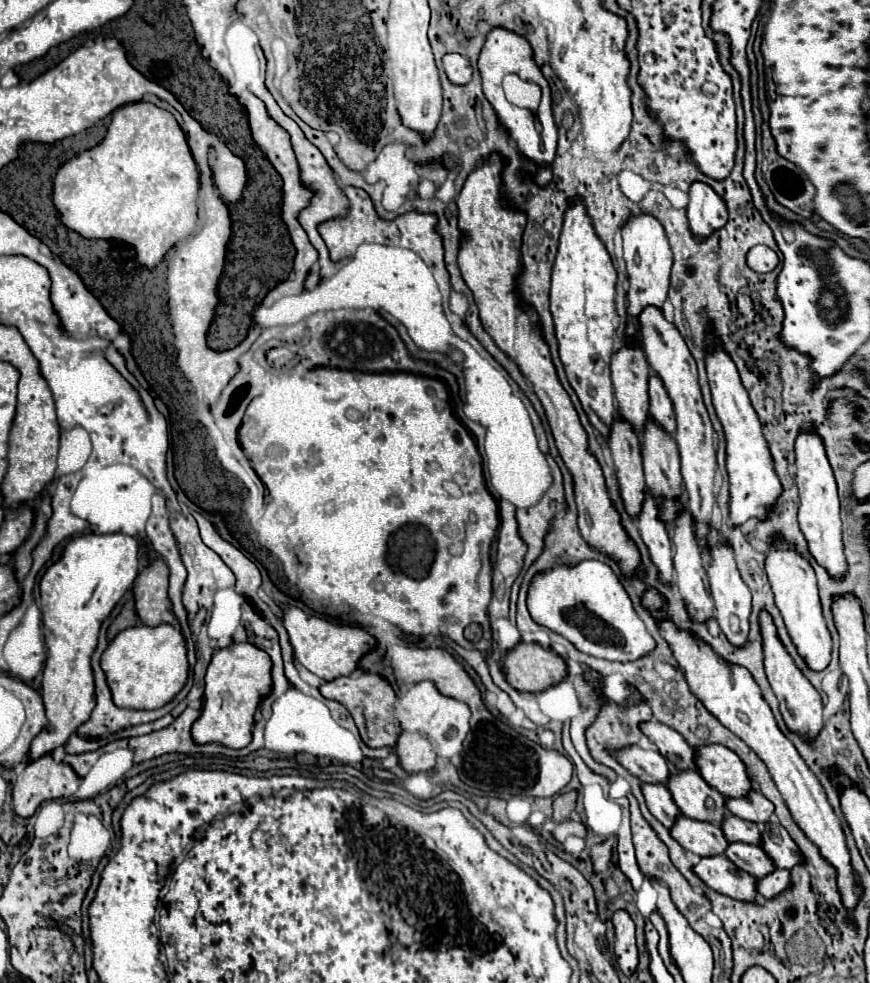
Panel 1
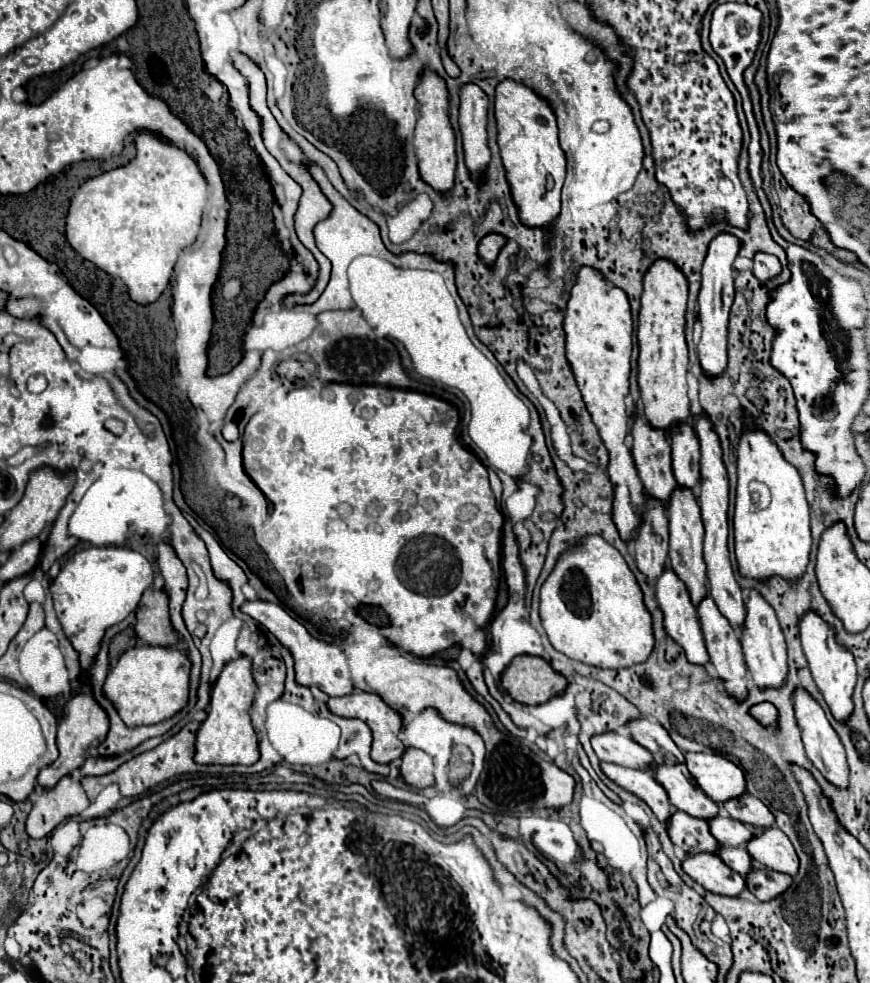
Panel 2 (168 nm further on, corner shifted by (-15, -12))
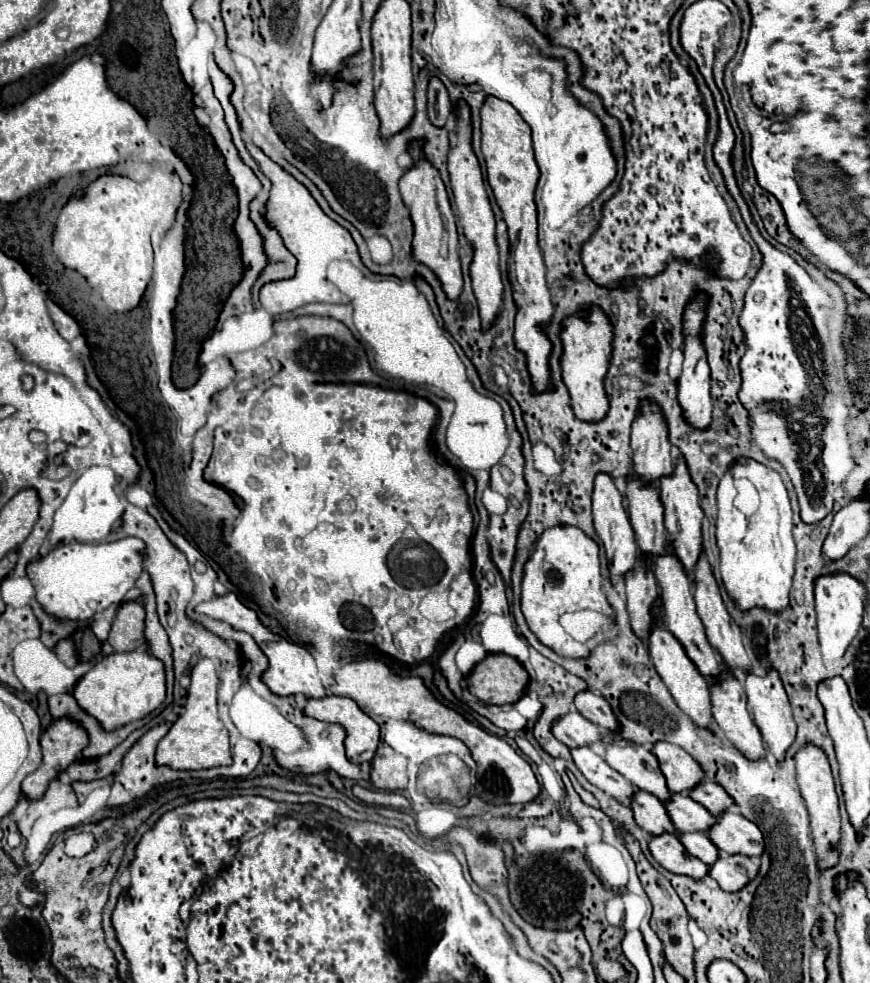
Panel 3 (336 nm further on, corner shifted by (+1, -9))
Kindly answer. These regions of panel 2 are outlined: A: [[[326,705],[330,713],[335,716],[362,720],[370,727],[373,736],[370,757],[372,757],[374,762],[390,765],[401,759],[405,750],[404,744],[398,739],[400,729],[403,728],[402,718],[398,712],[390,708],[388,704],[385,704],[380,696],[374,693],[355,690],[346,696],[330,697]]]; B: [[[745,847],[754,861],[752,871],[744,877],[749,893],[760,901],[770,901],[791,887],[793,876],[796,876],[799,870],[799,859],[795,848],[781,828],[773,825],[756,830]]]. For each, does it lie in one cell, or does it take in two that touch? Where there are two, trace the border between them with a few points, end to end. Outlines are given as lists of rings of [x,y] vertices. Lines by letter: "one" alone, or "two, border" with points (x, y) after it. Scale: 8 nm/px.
A: one
B: two, border (754, 862), (759, 862), (765, 867), (787, 873), (792, 877)

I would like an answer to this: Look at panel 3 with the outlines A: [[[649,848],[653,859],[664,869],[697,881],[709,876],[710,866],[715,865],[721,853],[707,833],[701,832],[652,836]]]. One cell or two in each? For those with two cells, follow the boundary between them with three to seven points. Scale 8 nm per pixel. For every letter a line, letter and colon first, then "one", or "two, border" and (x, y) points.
A: two, border (679, 836), (679, 842), (692, 855), (709, 866)

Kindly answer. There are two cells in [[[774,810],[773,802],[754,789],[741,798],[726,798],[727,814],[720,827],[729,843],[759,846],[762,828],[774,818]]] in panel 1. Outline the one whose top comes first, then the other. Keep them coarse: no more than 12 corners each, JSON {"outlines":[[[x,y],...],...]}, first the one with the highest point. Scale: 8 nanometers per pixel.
{"outlines":[[[755,789],[726,798],[727,813],[758,824],[774,818],[773,802]],[[727,813],[720,825],[729,843],[759,846],[762,828]]]}

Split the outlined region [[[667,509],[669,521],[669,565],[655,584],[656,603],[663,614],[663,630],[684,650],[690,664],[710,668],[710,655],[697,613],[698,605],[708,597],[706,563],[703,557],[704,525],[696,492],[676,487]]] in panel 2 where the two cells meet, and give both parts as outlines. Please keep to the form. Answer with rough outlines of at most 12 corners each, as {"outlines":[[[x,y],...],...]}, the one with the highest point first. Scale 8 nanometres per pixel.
{"outlines":[[[676,487],[667,509],[669,565],[698,609],[708,597],[696,492]],[[670,565],[655,584],[666,636],[710,668],[697,609]]]}

